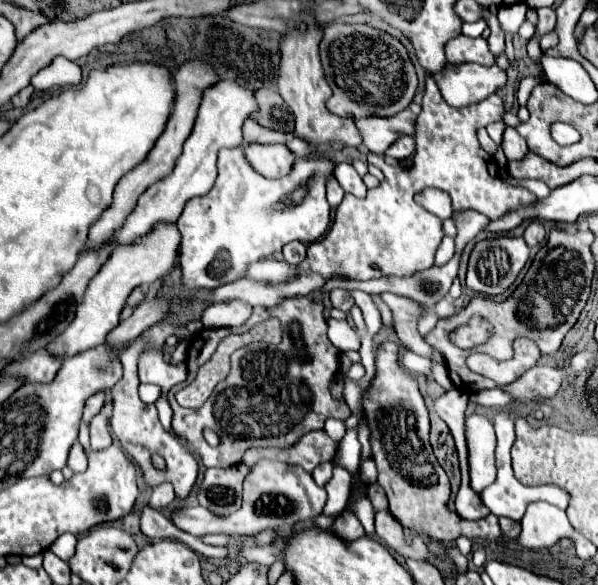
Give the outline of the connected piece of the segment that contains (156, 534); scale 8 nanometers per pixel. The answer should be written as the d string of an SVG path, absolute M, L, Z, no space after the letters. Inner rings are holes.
M145 506L141 512L141 532L149 538L155 540L165 540L165 538L175 538L183 544L187 544L189 548L193 548L195 552L209 556L209 558L225 558L227 550L222 546L205 546L197 536L191 536L187 532L181 532L173 522L169 522L169 518L151 506Z

